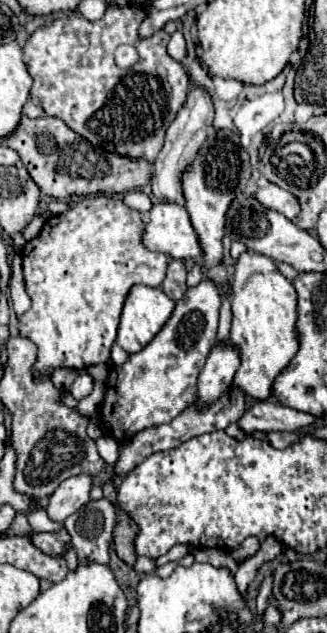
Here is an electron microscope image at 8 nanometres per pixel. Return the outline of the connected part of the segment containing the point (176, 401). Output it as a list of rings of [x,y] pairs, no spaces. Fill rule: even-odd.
[[[204,278],[198,286],[188,288],[186,296],[176,302],[176,308],[164,328],[156,334],[148,348],[132,354],[122,366],[114,366],[108,376],[106,396],[102,404],[102,420],[112,438],[124,442],[138,430],[152,424],[164,424],[176,418],[198,396],[198,374],[204,360],[216,342],[218,312],[222,296],[214,280]]]

